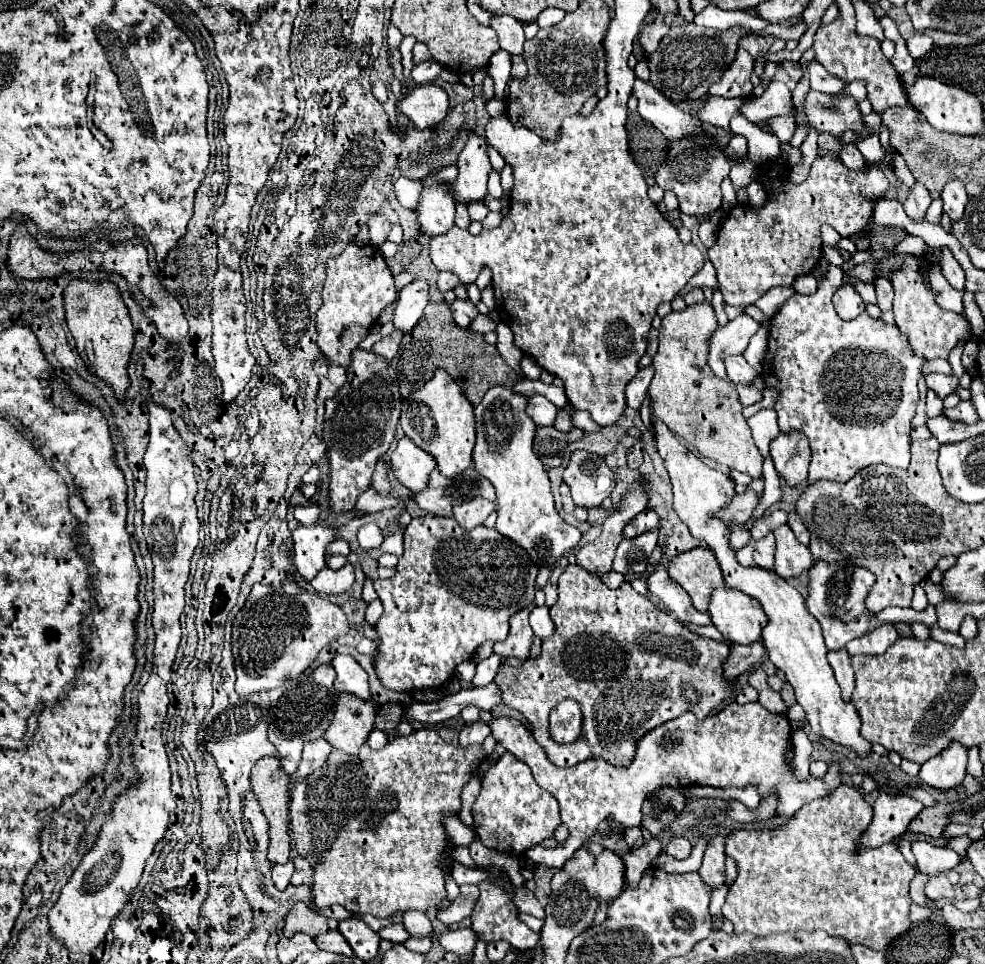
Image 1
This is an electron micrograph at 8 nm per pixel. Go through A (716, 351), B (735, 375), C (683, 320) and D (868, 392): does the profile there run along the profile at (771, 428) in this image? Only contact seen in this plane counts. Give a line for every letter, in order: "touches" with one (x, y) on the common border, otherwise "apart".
A: apart
B: apart
C: touches (753, 439)
D: touches (777, 420)

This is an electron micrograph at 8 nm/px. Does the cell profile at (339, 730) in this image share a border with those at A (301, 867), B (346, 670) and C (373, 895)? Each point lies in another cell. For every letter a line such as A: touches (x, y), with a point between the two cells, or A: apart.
A: apart
B: touches (351, 694)
C: touches (347, 753)

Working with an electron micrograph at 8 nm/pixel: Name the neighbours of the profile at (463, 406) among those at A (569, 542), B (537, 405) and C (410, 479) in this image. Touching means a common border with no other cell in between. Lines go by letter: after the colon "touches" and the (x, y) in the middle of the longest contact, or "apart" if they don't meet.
A: touches (475, 435)
B: apart
C: touches (422, 449)

